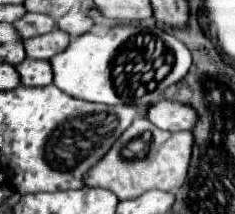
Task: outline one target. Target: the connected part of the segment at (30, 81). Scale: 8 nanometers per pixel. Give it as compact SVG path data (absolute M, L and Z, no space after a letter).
M24 59L20 67L16 67L20 73L22 85L34 85L34 87L44 87L50 85L54 79L52 67L48 61L38 61L38 59Z

